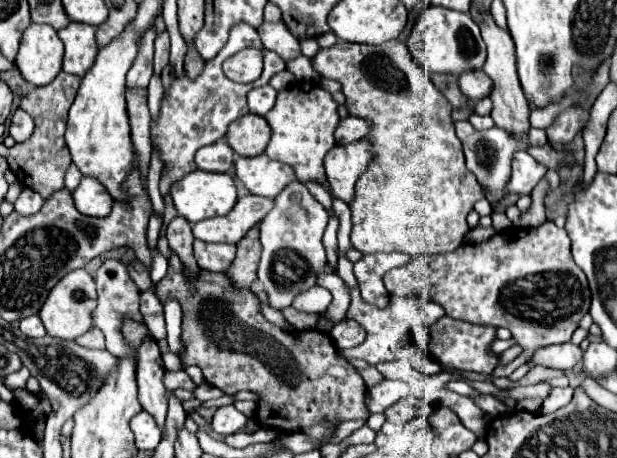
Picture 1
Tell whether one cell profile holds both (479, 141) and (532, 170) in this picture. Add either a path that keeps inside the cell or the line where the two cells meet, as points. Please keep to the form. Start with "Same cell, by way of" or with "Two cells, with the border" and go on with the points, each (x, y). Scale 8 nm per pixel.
Two cells, with the border (505, 194), (503, 189), (509, 183), (510, 180), (511, 162), (513, 154), (520, 150)

